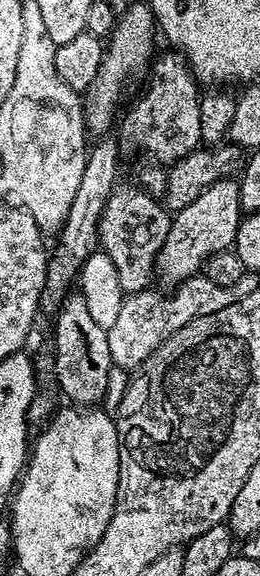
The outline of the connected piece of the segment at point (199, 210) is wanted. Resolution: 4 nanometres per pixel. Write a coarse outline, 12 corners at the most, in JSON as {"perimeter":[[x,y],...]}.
{"perimeter":[[240,183],[205,188],[172,217],[155,276],[176,286],[232,249]]}

